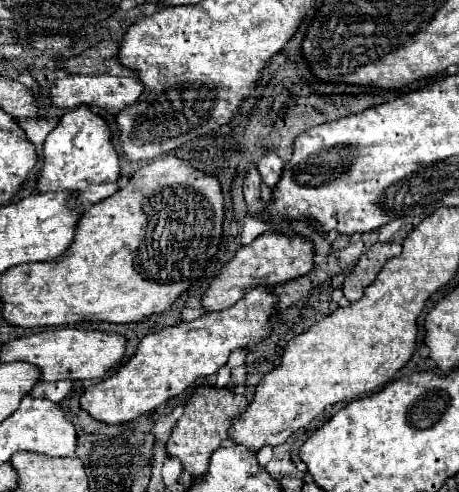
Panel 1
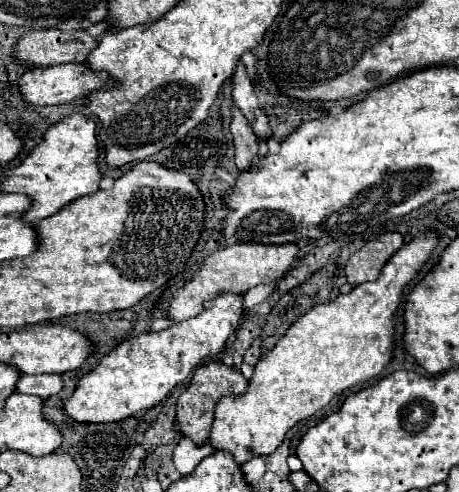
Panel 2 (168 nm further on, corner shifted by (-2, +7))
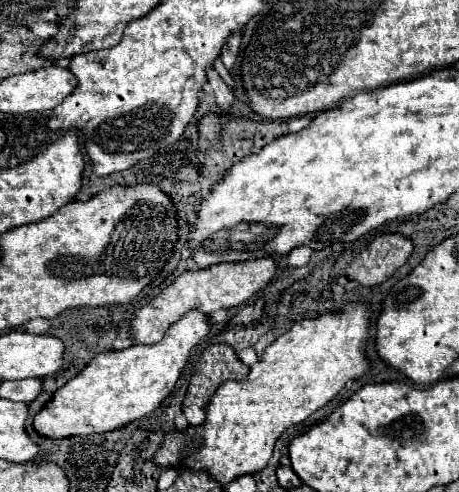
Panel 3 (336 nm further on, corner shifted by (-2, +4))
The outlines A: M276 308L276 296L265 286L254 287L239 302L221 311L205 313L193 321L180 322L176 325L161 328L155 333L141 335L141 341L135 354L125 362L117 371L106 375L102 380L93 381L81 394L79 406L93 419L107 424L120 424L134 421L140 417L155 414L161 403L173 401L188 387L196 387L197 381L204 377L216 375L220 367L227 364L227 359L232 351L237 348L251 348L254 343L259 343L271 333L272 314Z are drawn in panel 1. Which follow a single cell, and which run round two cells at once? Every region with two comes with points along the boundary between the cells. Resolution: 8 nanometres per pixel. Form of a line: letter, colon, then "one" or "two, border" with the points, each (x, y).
A: one

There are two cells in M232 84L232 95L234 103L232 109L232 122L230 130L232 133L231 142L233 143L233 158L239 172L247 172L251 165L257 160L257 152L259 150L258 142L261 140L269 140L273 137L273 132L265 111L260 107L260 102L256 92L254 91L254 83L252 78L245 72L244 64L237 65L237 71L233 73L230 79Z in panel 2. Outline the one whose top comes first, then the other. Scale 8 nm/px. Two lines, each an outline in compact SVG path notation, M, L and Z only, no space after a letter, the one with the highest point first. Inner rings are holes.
M244 64L237 65L237 71L230 79L232 84L232 95L234 105L247 119L251 129L257 137L257 141L269 140L273 137L273 132L265 111L260 107L260 102L254 91L252 78L245 72Z
M233 104L231 109L230 130L232 133L233 158L239 172L247 172L257 160L259 144L253 129L251 129L243 113L239 111L237 105Z

